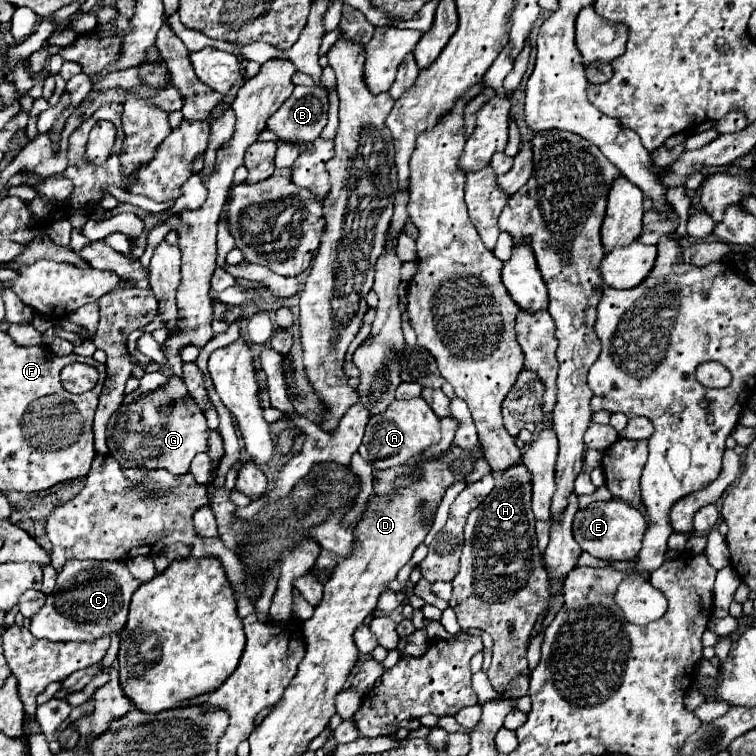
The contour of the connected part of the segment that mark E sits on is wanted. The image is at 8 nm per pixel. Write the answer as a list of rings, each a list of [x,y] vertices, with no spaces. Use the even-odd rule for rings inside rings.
[[[611,499],[607,503],[591,503],[585,509],[579,509],[573,521],[573,537],[583,551],[597,559],[607,561],[633,561],[641,549],[641,539],[647,531],[647,521],[643,515],[627,505],[625,501]]]

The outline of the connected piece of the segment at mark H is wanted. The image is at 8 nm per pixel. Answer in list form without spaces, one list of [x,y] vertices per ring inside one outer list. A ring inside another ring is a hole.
[[[523,463],[513,465],[511,469],[505,469],[501,475],[497,475],[493,491],[477,509],[469,513],[465,525],[465,545],[461,553],[461,569],[451,585],[453,597],[449,605],[455,609],[461,629],[467,631],[471,627],[479,627],[493,637],[493,659],[491,667],[487,669],[487,677],[493,689],[501,697],[511,699],[529,695],[529,665],[525,651],[539,615],[549,607],[551,583],[537,549],[535,517],[531,513],[531,473]]]

